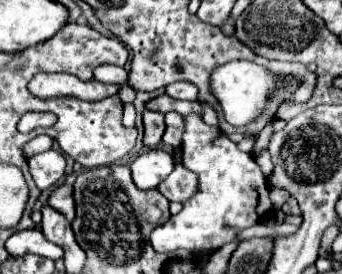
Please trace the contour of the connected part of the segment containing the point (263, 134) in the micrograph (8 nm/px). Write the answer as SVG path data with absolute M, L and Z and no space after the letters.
M269 122L265 128L258 134L258 140L255 143L252 155L257 158L261 151L268 148L271 135L273 134L272 122Z

